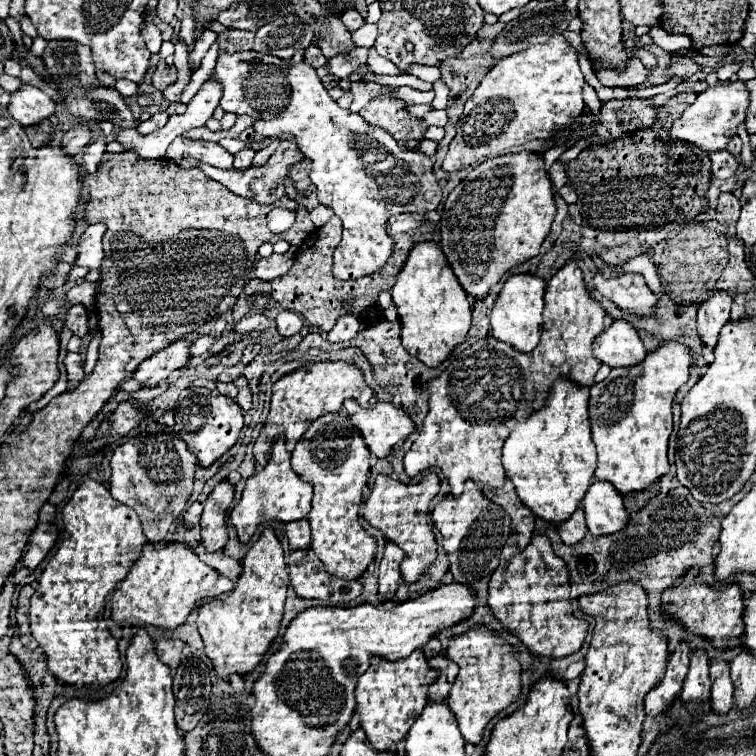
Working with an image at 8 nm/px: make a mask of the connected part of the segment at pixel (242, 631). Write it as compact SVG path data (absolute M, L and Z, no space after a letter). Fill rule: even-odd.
M266 526L244 556L242 574L234 590L200 606L196 624L206 646L206 654L220 678L228 678L230 674L248 674L262 660L264 652L278 636L288 582L282 544L274 530Z

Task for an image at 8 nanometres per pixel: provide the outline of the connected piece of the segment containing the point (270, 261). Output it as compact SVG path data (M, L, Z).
M292 246L286 254L272 254L268 258L260 258L256 264L256 270L254 270L256 278L270 282L278 276L288 274L292 264L294 264L294 252L296 252L296 248Z

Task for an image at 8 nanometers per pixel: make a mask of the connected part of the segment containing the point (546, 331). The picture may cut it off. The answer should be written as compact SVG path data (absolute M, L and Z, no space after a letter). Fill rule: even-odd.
M574 260L566 262L548 280L542 338L538 346L532 350L532 366L530 366L534 388L540 396L548 394L552 382L558 376L570 378L586 386L594 384L594 374L598 372L602 362L592 356L592 342L596 334L604 330L604 316L606 316L604 308L588 294L584 284L584 274Z

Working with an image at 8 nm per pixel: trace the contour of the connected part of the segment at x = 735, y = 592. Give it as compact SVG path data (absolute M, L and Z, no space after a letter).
M694 578L692 584L678 584L678 586L666 588L662 592L662 604L666 604L666 612L678 618L684 624L684 628L688 628L692 634L714 640L716 648L730 648L740 644L742 632L744 632L744 622L742 622L744 598L736 582L706 584Z

